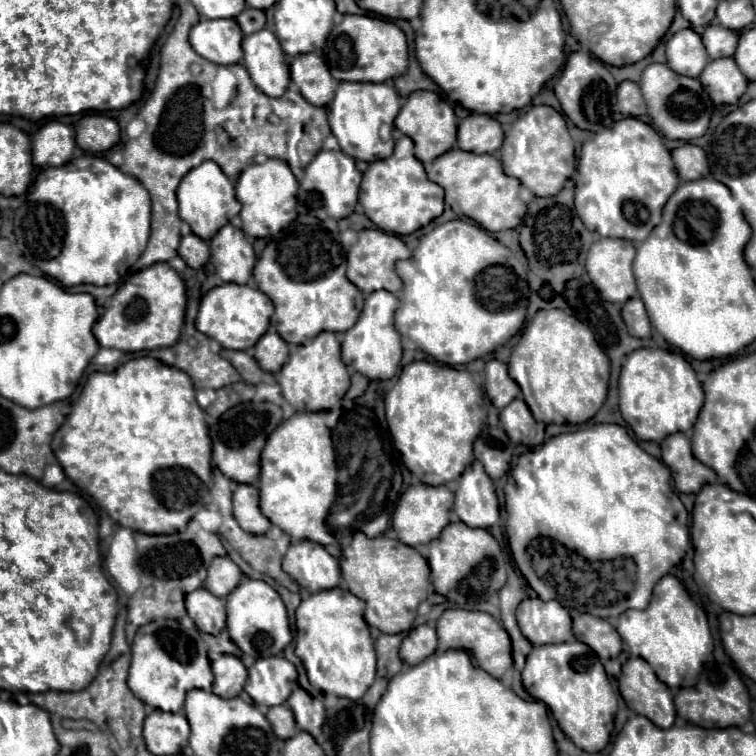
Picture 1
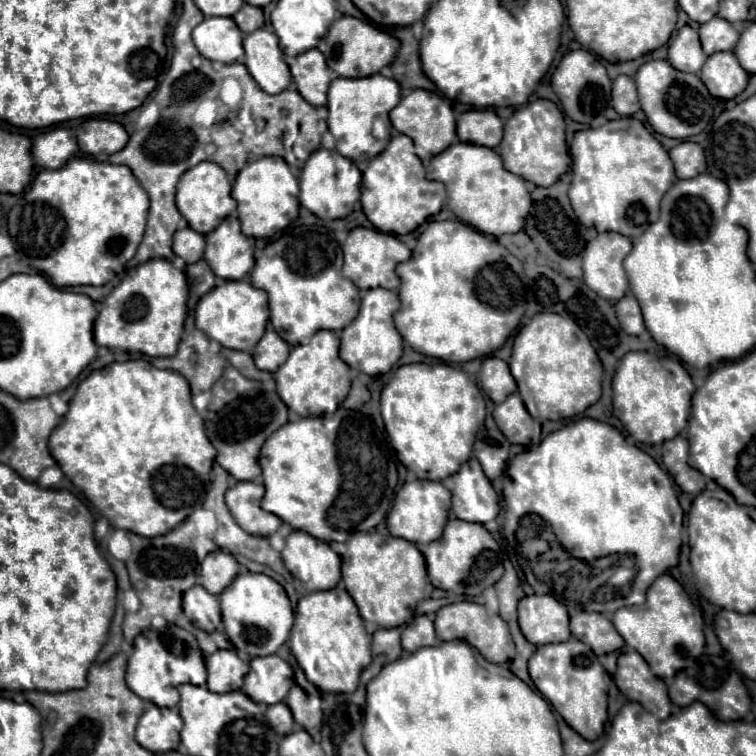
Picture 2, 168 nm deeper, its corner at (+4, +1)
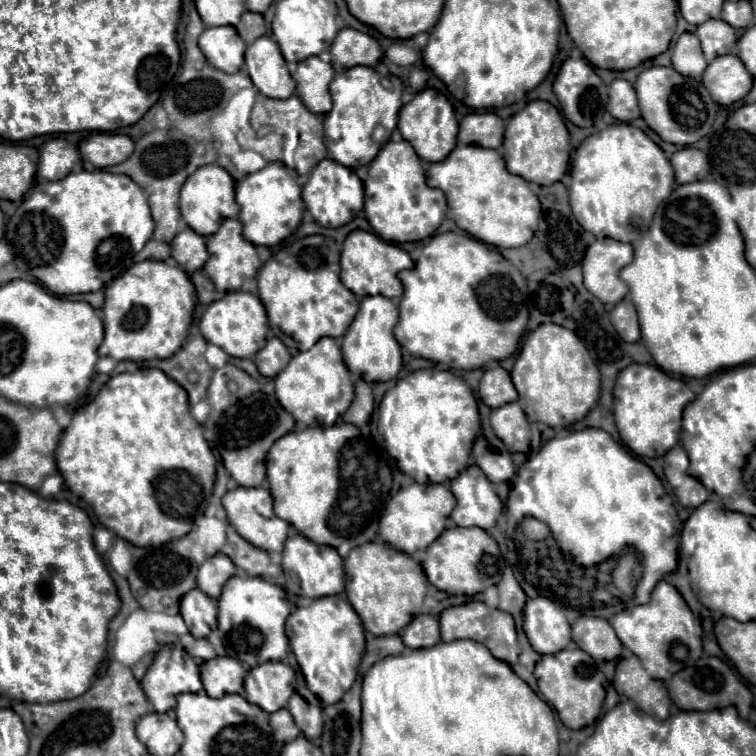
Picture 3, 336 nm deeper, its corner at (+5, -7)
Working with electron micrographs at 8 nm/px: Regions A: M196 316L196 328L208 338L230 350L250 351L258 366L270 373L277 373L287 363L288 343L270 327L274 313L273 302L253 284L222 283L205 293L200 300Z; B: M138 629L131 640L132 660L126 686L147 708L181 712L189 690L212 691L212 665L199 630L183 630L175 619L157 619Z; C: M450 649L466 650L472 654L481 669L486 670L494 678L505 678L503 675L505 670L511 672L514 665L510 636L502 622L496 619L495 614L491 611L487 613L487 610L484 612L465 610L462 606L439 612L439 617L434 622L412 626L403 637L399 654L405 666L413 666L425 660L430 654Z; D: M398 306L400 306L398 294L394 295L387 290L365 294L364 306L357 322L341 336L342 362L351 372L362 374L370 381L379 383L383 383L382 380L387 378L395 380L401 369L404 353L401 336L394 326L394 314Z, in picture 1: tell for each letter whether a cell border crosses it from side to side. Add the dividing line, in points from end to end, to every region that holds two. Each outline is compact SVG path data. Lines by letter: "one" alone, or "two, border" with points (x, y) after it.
A: two, border (269, 326), (254, 344), (251, 352)
B: one
C: two, border (434, 621), (437, 636), (436, 652)
D: one

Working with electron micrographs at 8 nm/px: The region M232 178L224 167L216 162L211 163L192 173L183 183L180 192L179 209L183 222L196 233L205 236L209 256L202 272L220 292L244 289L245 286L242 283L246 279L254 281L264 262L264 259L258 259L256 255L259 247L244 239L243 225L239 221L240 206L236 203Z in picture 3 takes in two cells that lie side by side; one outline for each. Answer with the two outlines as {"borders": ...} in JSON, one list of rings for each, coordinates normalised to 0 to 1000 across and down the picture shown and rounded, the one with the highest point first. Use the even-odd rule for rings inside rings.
{"borders":[[[[286,214],[262,222],[245,242],[238,254],[237,276],[242,294],[267,312],[279,312],[295,298],[296,291],[316,288],[317,272],[312,269],[310,237],[296,221]]],[[[316,288],[296,291],[295,298],[286,304],[286,308],[279,312],[271,312],[271,324],[276,339],[267,360],[283,374],[287,385],[319,384],[324,380],[320,374],[325,369],[336,372],[340,368],[349,343],[341,343],[341,337],[339,337],[343,327],[323,316],[321,298]]]]}

